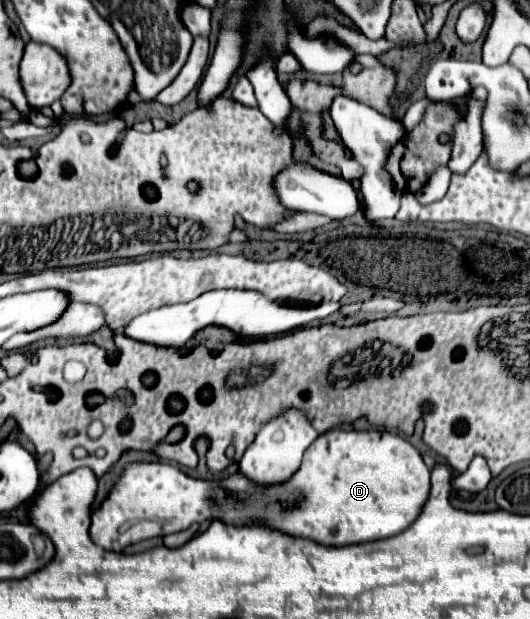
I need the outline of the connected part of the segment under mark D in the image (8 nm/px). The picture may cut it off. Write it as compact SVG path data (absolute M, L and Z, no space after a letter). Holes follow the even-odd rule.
M331 429L325 435L319 435L311 447L305 451L299 471L291 481L257 493L247 479L239 473L225 481L225 487L217 481L199 481L191 479L179 469L161 463L137 463L131 465L115 483L109 497L91 517L91 539L107 551L123 551L127 545L151 539L157 535L169 535L191 527L193 523L203 523L205 519L223 519L227 523L247 523L261 519L271 527L293 535L307 537L325 545L353 545L363 541L377 541L393 537L405 531L415 517L419 515L423 503L430 492L430 469L423 463L419 451L399 435L385 431L339 431ZM129 523L127 531L119 531L121 525Z

